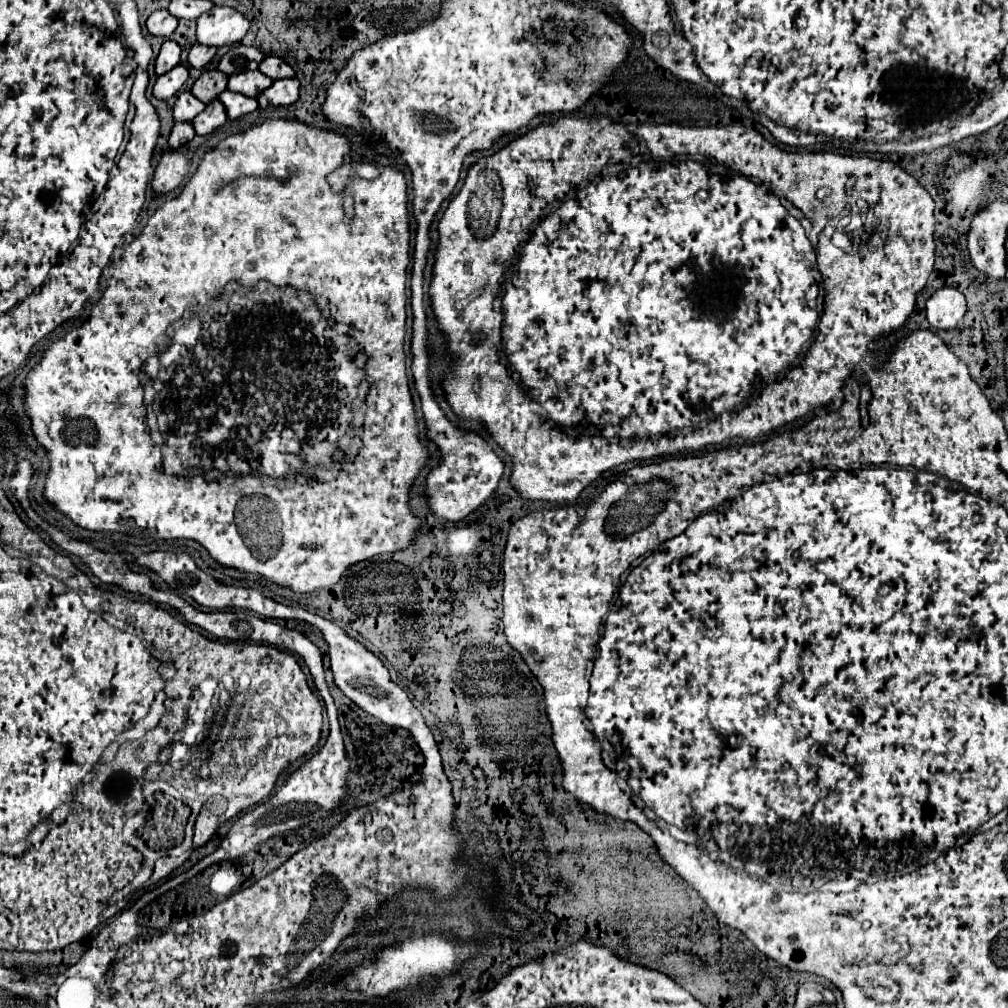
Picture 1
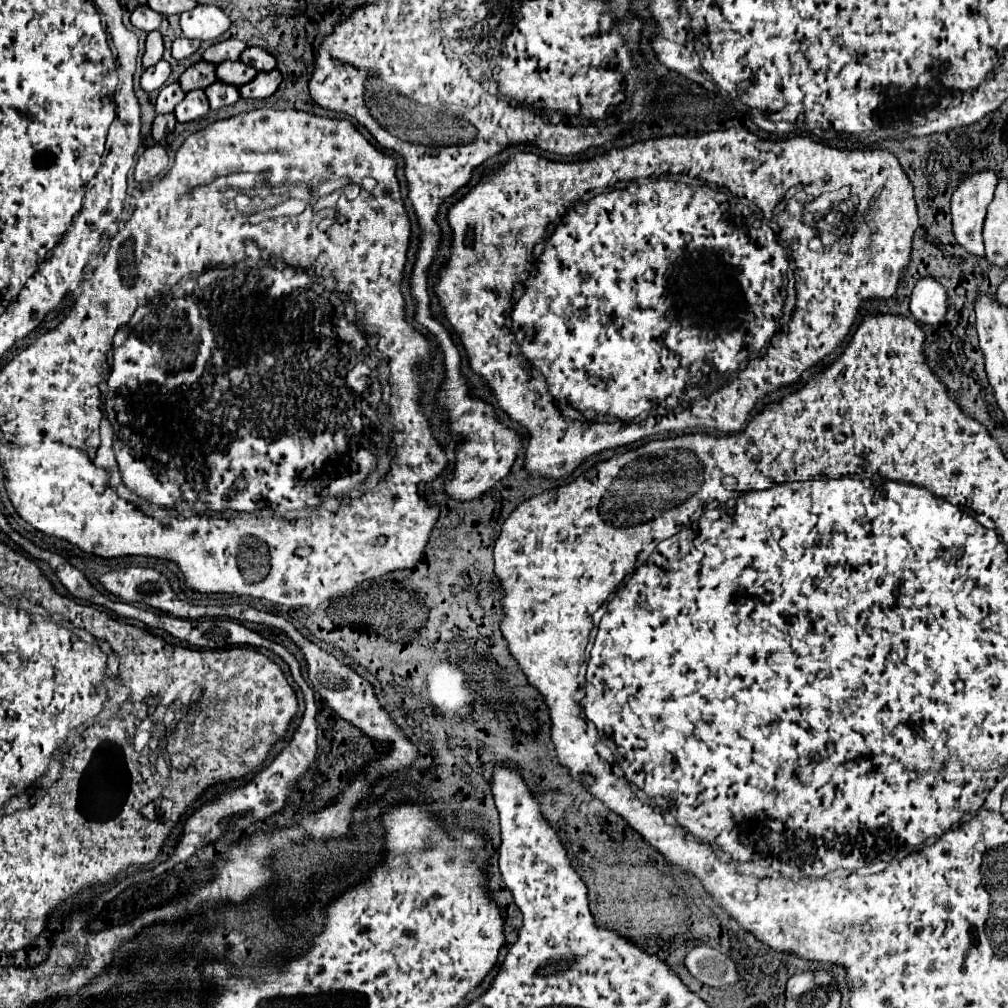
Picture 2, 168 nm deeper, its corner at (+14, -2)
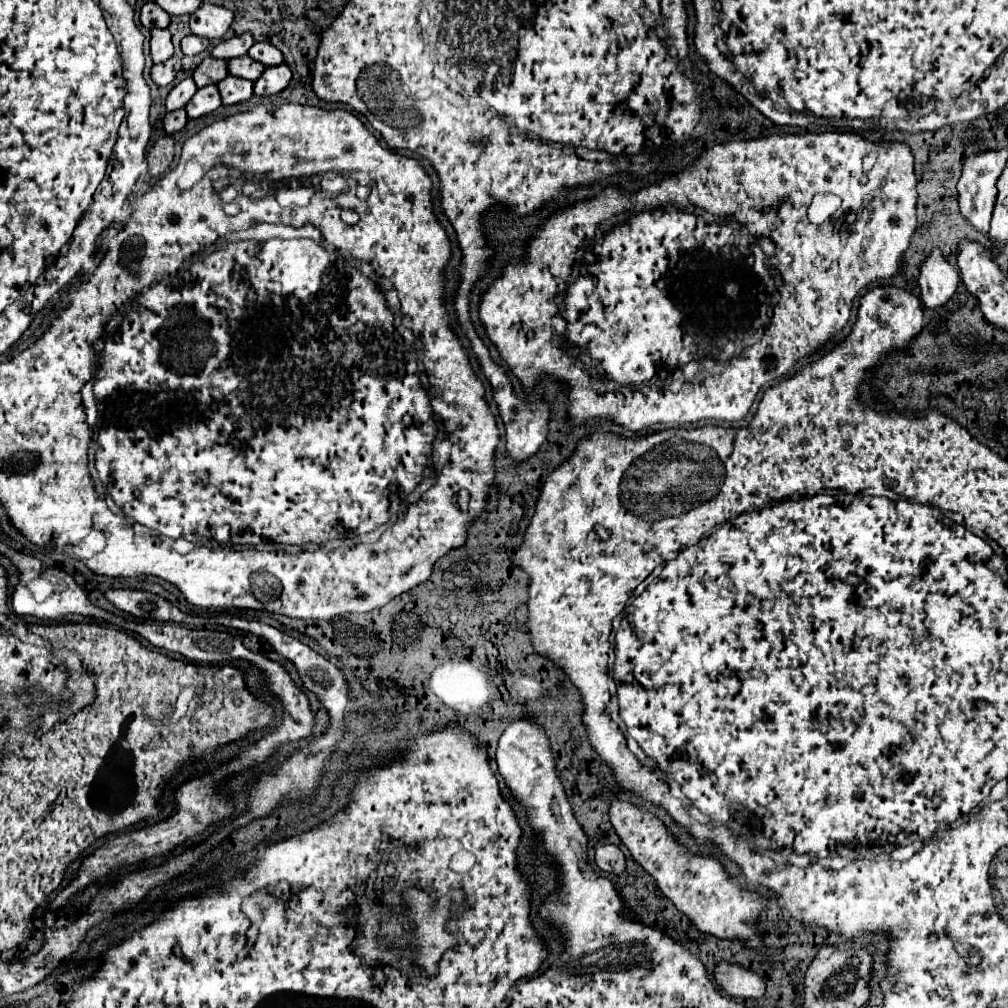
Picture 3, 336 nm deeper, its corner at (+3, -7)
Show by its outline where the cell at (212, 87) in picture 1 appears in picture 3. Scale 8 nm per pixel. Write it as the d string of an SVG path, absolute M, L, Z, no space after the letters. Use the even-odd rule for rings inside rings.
M213 56L205 58L193 72L193 80L199 88L207 86L207 84L217 84L227 76L227 62L225 60L217 60Z

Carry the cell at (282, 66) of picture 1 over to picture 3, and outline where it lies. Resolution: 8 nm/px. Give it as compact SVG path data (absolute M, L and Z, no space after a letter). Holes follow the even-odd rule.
M255 42L253 48L249 48L249 56L263 62L265 66L277 66L283 62L283 54L269 42Z

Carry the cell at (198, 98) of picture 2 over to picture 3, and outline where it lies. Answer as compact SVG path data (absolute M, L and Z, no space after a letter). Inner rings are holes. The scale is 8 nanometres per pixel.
M205 86L205 88L199 88L193 96L193 100L189 100L189 104L185 104L185 110L187 110L187 116L189 118L199 118L203 114L209 114L213 110L217 110L221 106L221 98L219 98L219 92L217 92L217 86Z

